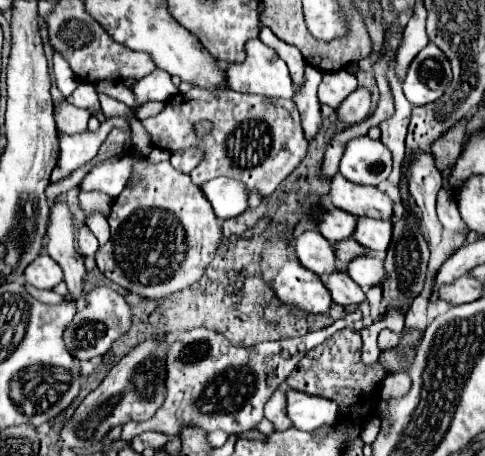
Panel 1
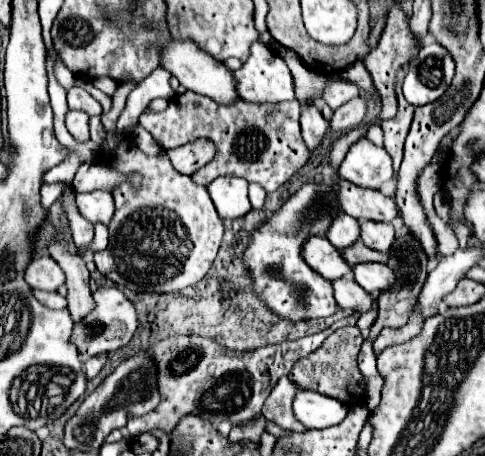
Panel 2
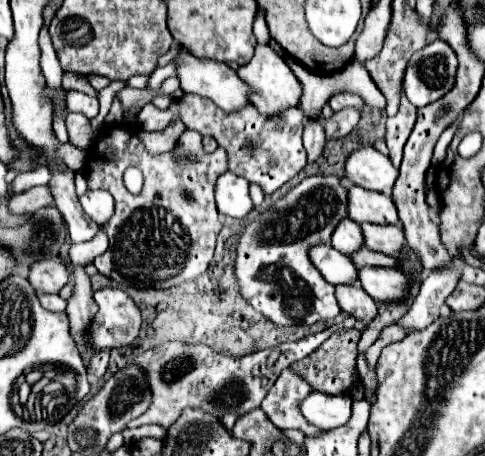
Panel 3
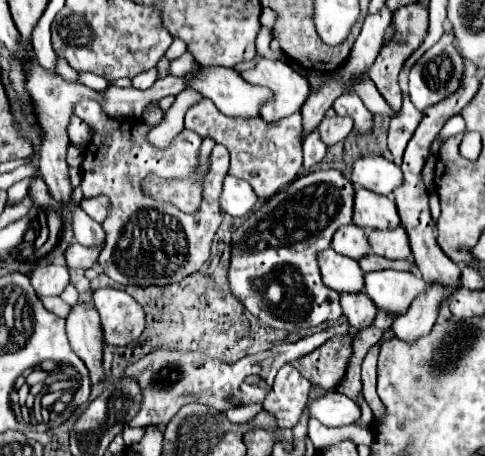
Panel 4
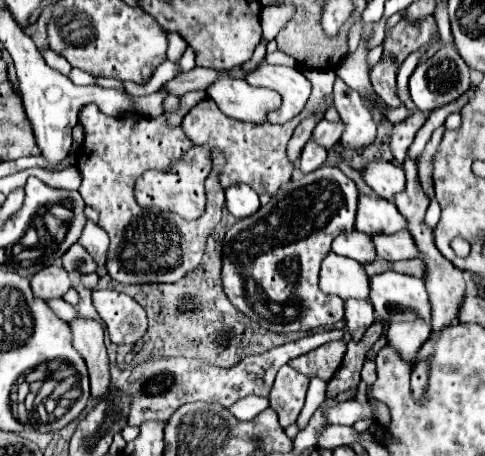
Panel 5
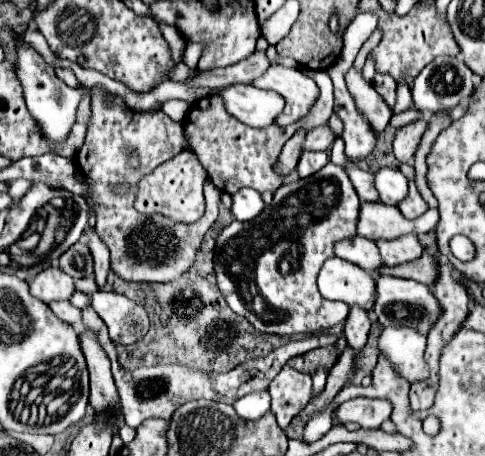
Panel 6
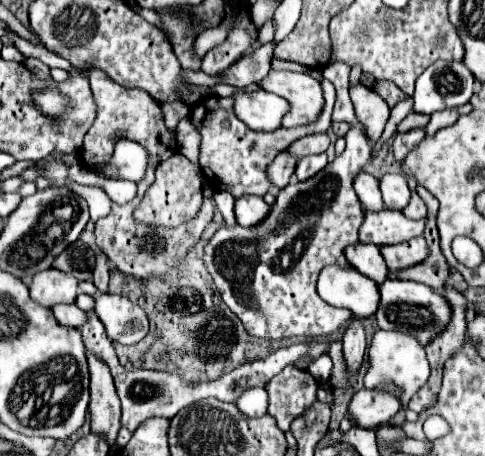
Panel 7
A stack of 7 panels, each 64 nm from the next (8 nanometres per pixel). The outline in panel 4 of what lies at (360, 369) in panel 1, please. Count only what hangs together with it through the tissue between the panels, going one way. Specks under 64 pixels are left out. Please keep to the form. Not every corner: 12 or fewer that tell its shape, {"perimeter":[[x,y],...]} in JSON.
{"perimeter":[[334,336],[292,362],[310,382],[332,390],[352,356],[352,338]]}

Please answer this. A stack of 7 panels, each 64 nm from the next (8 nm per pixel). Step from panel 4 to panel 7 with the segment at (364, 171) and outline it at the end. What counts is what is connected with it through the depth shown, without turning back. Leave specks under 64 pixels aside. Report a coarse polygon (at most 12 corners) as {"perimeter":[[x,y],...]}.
{"perimeter":[[386,174],[380,190],[390,210],[404,210],[410,188],[404,174]]}

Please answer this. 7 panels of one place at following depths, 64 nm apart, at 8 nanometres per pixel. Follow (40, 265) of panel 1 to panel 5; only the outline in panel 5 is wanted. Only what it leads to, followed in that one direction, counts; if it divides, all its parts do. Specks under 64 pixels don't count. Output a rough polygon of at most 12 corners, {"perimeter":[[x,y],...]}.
{"perimeter":[[46,266],[30,278],[38,298],[62,298],[72,282],[62,266]]}

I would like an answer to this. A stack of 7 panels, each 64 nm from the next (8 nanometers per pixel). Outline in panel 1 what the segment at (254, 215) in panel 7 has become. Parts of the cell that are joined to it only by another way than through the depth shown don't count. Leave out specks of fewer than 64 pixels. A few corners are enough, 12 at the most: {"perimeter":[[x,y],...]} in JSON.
{"perimeter":[[214,178],[202,192],[220,220],[248,208],[240,180]]}

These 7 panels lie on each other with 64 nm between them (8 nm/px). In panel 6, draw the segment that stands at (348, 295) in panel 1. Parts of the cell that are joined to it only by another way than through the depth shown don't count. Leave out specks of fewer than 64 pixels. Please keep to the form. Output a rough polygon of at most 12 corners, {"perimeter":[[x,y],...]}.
{"perimeter":[[352,308],[344,338],[354,352],[366,346],[368,312]]}

